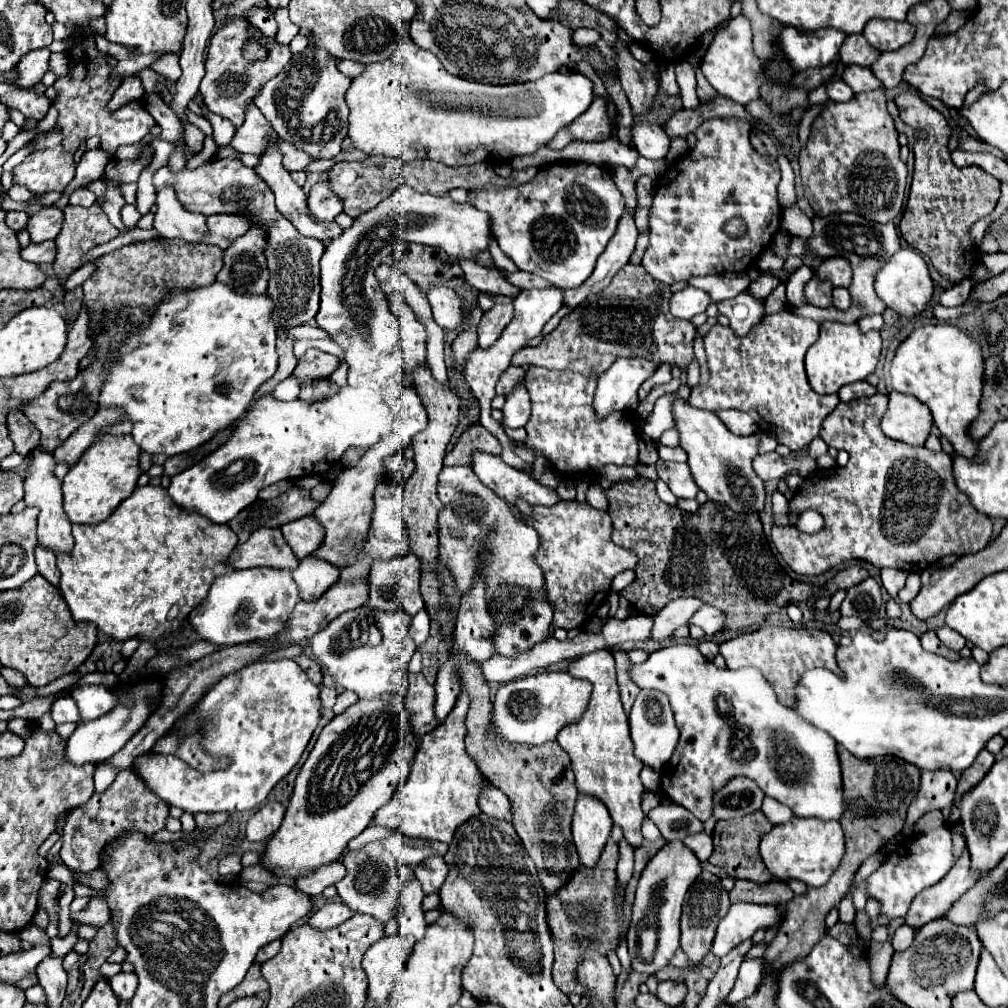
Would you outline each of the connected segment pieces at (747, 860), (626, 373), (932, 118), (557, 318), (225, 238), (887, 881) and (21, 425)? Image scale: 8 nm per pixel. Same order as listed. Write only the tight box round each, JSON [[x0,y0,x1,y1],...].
[[709,811,771,883],[595,357,655,415],[893,93,1001,283],[542,305,571,335],[203,213,251,249],[867,825,957,917],[7,411,39,457]]

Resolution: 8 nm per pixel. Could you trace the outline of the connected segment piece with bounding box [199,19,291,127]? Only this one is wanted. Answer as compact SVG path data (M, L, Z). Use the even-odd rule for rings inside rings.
M237 19L237 21L231 21L229 25L225 25L223 29L219 29L213 37L211 37L211 43L209 43L209 51L207 51L207 59L205 59L205 77L201 81L201 87L199 87L199 93L203 97L203 103L205 107L211 111L211 113L217 113L225 119L229 119L235 127L239 127L243 123L243 117L245 117L245 107L247 107L247 101L251 101L259 89L259 85L263 85L265 81L273 79L291 59L291 51L289 47L283 47L275 41L269 41L265 39L259 31L251 31L249 27L249 21L245 19ZM249 37L257 37L267 49L269 49L269 57L265 61L255 61L255 63L249 63L245 61L241 55L239 55L239 49L241 45L249 39Z

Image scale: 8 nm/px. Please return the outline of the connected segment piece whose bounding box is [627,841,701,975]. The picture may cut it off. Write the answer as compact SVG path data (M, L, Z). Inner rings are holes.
M667 841L653 855L653 859L647 863L647 867L643 869L639 885L637 885L637 897L635 897L635 903L633 903L633 921L631 921L631 929L629 929L629 935L627 935L631 967L635 971L653 975L659 969L663 969L665 965L669 965L669 959L673 957L675 949L679 947L679 935L681 935L679 933L679 919L681 919L683 899L685 899L687 889L695 881L695 877L699 877L699 873L701 873L701 861L695 857L695 853L683 841ZM641 921L651 921L651 923L657 925L659 939L657 939L655 955L651 959L641 957L639 937L637 937L637 925Z

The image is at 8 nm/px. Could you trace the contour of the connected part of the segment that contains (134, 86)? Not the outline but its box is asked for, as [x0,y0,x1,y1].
[111,75,144,109]

